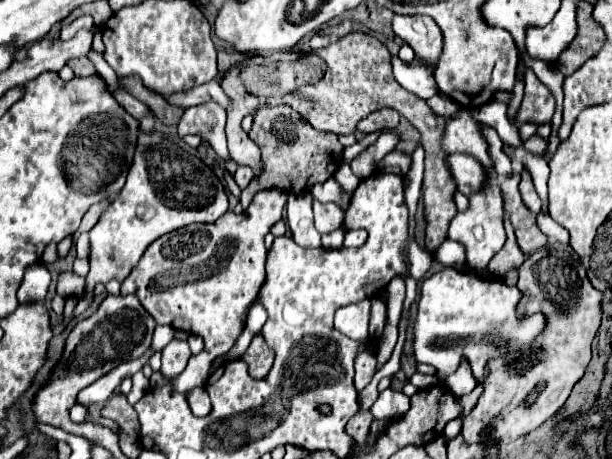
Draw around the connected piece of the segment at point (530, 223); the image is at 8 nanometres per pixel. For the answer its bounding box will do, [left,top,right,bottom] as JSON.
[501,172,549,254]

